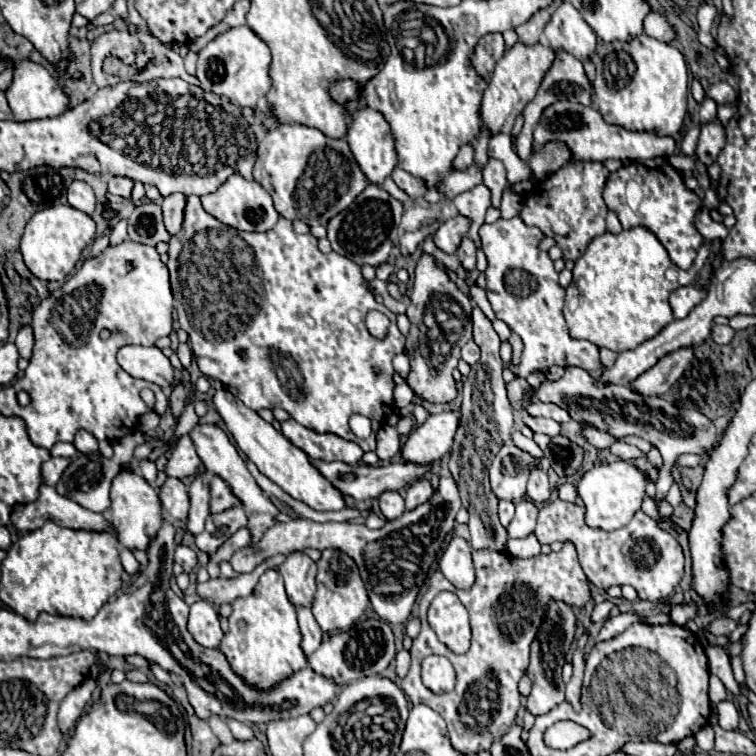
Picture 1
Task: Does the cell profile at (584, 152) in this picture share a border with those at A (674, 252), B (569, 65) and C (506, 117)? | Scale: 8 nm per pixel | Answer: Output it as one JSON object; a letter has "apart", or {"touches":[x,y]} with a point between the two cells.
{"A":{"touches":[649,159]},"B":{"touches":[546,107]},"C":"apart"}

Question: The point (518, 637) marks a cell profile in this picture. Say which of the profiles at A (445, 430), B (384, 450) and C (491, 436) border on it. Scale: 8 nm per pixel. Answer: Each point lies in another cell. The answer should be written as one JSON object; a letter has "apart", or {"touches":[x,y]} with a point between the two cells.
{"A":"apart","B":"apart","C":{"touches":[489,549]}}

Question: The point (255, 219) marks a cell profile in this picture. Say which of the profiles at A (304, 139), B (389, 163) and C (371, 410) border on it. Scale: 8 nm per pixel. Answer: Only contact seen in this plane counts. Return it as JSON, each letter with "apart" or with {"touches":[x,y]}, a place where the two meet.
{"A":{"touches":[267,195]},"B":"apart","C":{"touches":[233,226]}}

